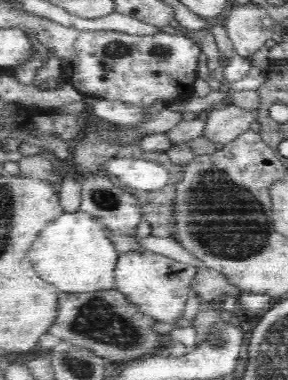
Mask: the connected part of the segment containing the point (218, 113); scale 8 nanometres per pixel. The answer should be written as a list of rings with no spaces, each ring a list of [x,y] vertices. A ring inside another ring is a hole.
[[[226,103],[222,109],[208,110],[205,126],[203,127],[203,135],[210,142],[214,143],[220,142],[220,144],[226,144],[232,142],[232,140],[238,138],[238,136],[244,134],[250,128],[251,122],[257,121],[257,116],[257,110],[244,110],[243,108]]]

